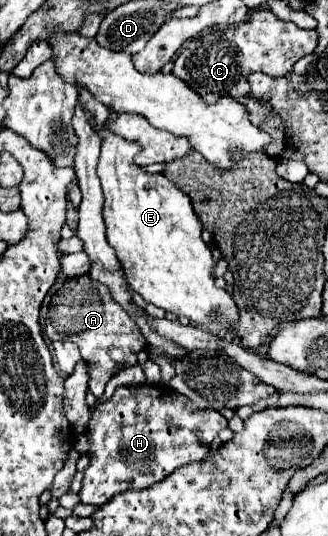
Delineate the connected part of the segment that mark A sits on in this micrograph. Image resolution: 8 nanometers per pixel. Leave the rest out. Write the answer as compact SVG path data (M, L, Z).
M88 275L66 279L52 295L44 321L44 333L52 343L72 341L80 347L82 361L88 365L88 387L98 399L104 395L106 383L118 373L118 367L126 369L136 365L136 355L148 345L134 319L120 305L116 305L116 301L112 301L108 287Z

